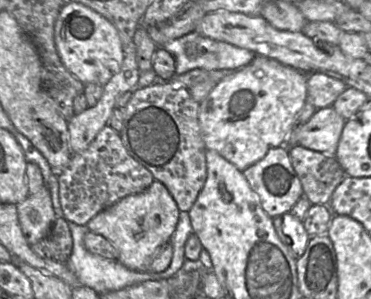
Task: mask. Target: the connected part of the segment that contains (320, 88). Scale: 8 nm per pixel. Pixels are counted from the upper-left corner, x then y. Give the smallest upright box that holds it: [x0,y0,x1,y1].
[306,73,346,108]

